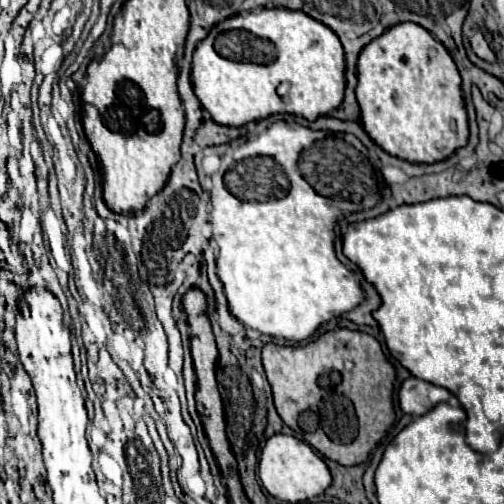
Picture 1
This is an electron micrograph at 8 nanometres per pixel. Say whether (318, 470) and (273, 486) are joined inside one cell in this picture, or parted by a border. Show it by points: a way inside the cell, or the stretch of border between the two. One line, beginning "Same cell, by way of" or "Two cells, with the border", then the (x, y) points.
Same cell, by way of (295, 471)

